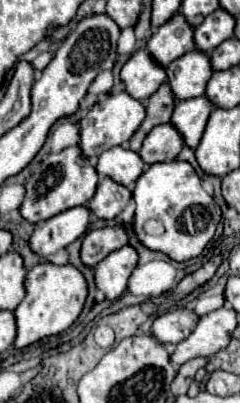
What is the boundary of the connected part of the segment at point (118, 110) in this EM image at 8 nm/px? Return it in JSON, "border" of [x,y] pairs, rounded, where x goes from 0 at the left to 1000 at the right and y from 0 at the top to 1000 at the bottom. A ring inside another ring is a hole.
{"border":[[[508,226],[492,236],[425,236],[408,246],[408,256],[367,275],[367,285],[333,300],[325,365],[342,370],[342,385],[358,385],[367,395],[400,395],[425,375],[533,355],[542,340],[558,335],[558,325],[583,315],[600,290],[608,290],[608,270],[600,270],[592,251],[550,246],[525,226]]]}

